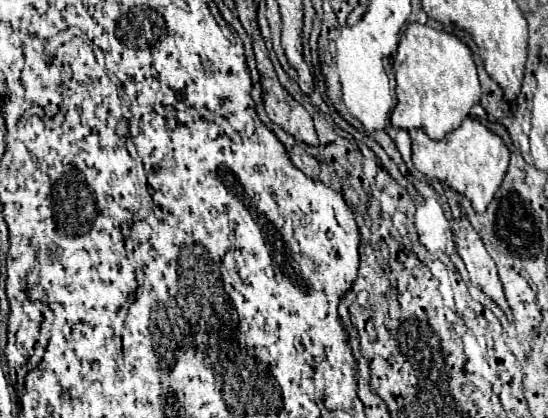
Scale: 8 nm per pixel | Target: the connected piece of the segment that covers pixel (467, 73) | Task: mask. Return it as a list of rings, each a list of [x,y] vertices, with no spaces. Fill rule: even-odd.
[[[410,23],[400,37],[394,57],[398,105],[392,111],[392,125],[400,129],[422,127],[430,139],[442,139],[460,127],[472,105],[480,101],[482,89],[470,47],[452,33],[432,29],[428,25]]]

